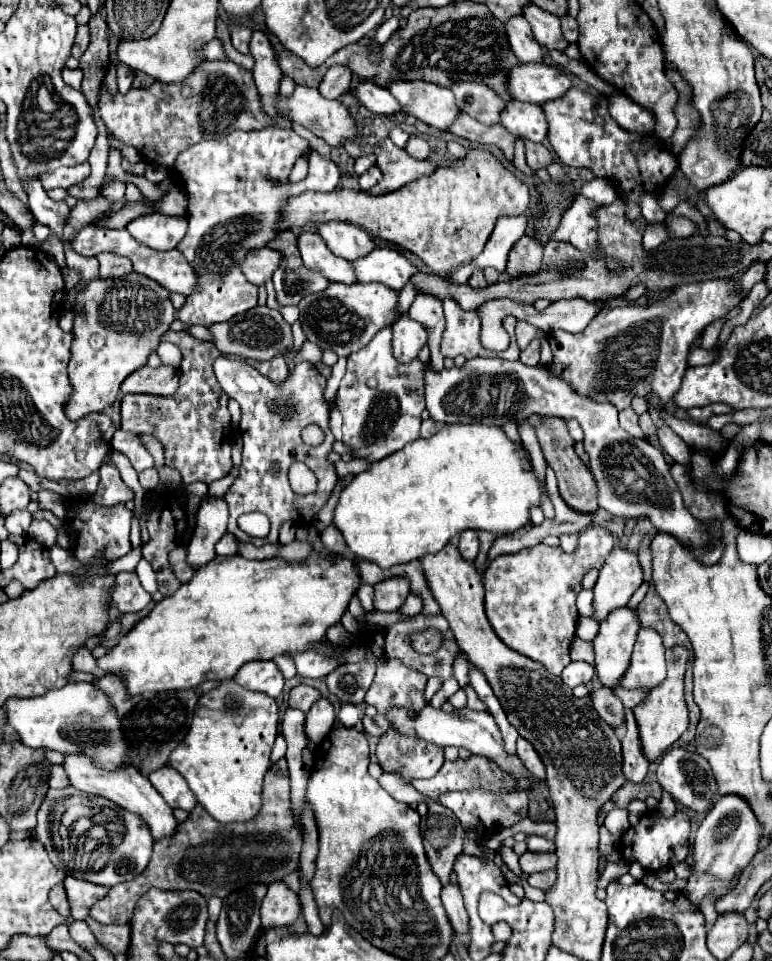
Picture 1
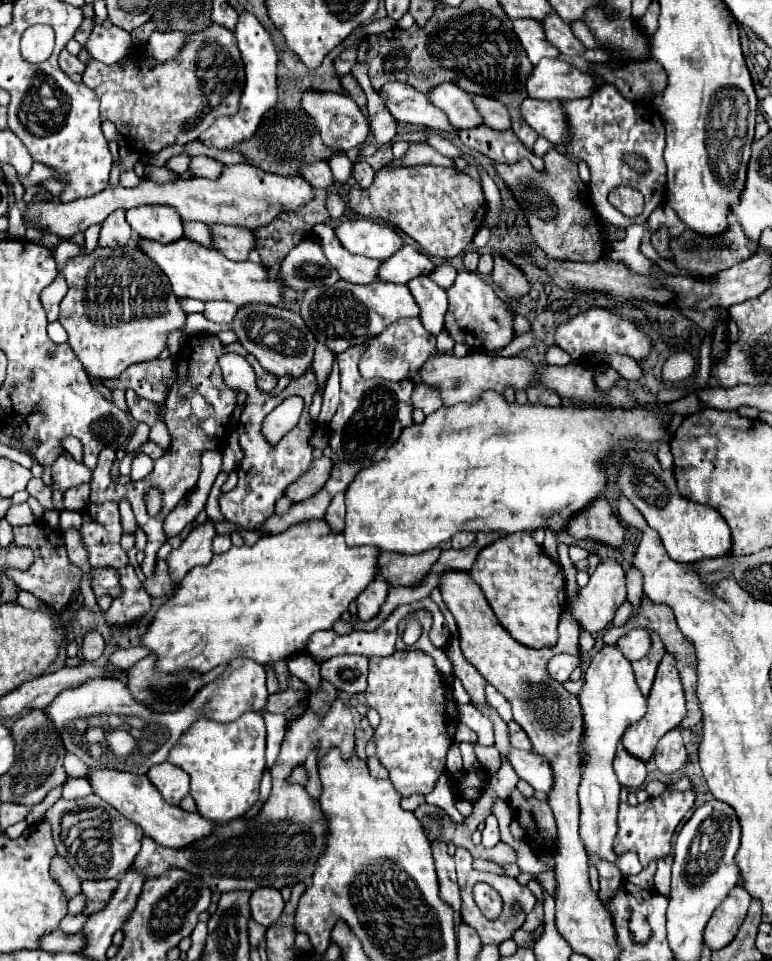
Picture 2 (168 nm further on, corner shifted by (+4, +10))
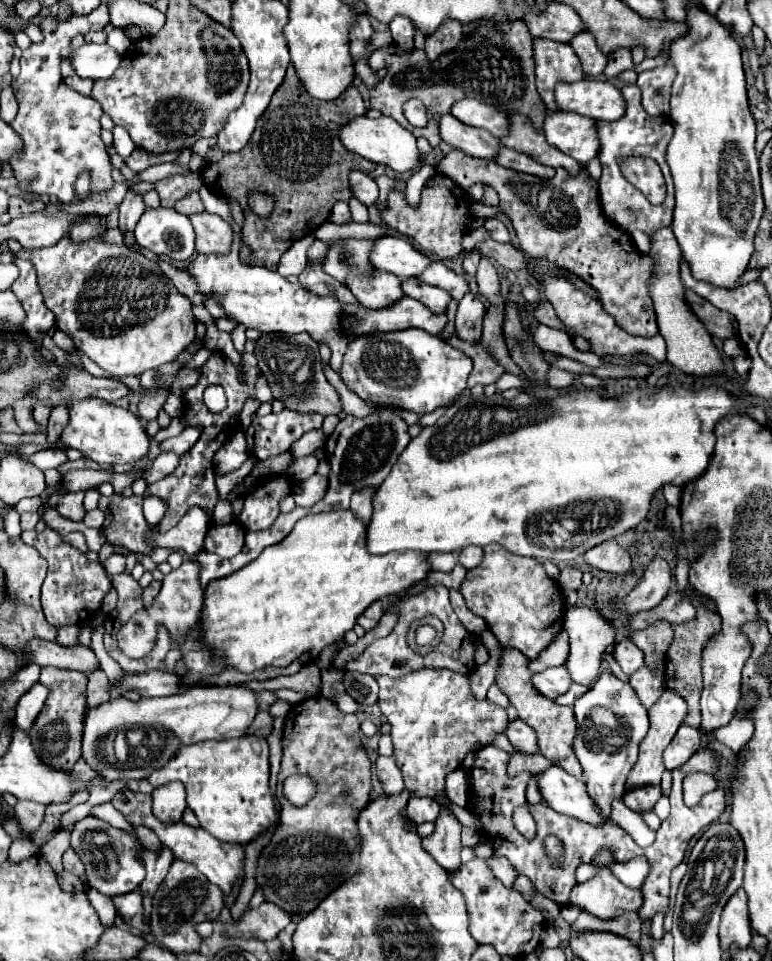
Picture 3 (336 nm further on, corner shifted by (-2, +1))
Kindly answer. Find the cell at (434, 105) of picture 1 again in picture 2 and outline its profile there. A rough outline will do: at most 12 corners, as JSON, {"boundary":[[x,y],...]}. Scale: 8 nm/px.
{"boundary":[[451,82],[431,88],[427,100],[457,130],[483,124],[471,94]]}

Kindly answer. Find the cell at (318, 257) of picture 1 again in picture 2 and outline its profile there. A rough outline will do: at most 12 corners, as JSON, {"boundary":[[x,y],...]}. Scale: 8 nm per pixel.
{"boundary":[[315,224],[331,266],[343,280],[367,284],[377,280],[379,260],[347,252],[333,228]]}

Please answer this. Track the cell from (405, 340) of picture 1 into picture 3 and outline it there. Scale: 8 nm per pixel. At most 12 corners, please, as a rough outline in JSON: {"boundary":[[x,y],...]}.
{"boundary":[[421,329],[359,335],[343,383],[377,407],[453,403],[469,355]]}

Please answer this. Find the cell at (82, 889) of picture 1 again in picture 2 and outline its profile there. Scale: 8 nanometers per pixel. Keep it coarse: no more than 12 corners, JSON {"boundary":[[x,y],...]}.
{"boundary":[[83,880],[83,914],[101,910],[117,880]]}

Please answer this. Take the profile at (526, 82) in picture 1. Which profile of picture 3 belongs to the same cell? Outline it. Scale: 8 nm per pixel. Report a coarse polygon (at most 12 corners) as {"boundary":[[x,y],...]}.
{"boundary":[[599,79],[557,83],[563,111],[597,121],[625,115],[617,85]]}

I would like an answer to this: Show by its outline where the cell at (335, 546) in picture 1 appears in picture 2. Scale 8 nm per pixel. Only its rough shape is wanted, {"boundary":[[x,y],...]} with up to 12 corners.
{"boundary":[[343,492],[331,500],[325,522],[333,532],[343,532]]}

